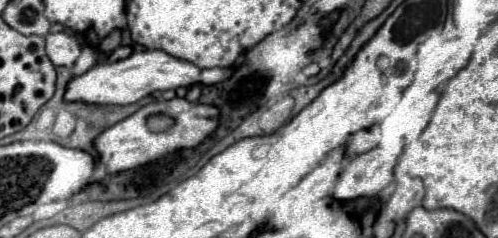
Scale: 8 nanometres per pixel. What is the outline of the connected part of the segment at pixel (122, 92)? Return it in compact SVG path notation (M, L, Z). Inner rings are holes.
M136 50L124 60L118 62L106 62L92 66L86 74L72 76L72 80L66 84L64 100L66 102L84 102L84 104L114 104L114 106L124 106L138 102L140 98L160 90L176 90L178 86L192 86L192 84L216 84L226 78L230 78L232 70L230 68L210 68L202 70L190 62L178 60L162 50Z

